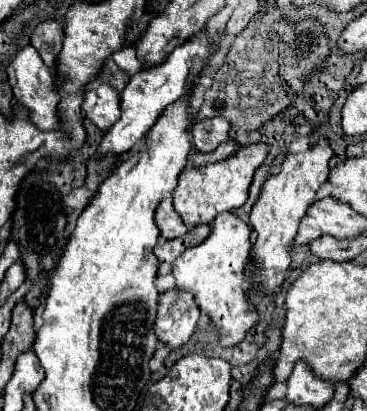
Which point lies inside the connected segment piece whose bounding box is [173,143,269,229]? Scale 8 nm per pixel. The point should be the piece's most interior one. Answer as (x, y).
(202, 193)

